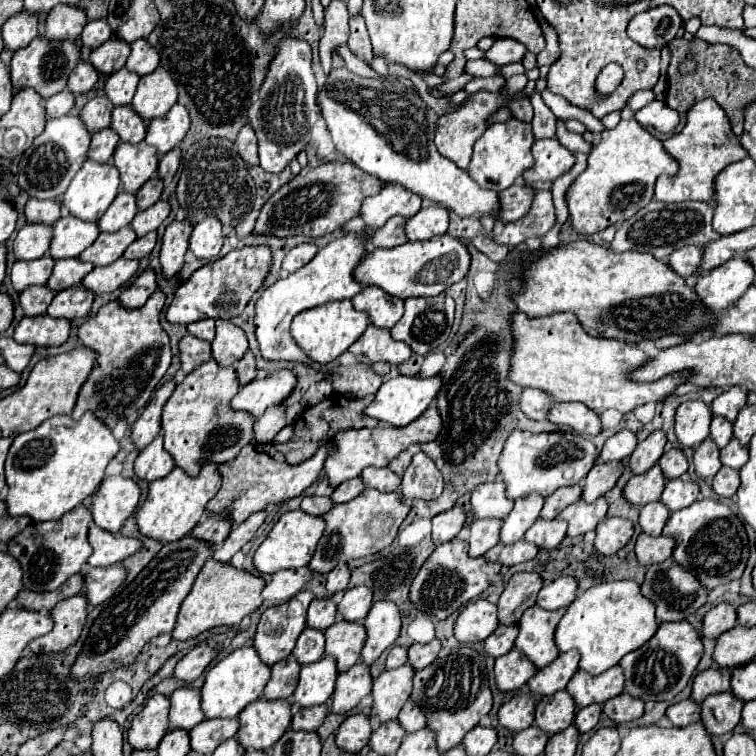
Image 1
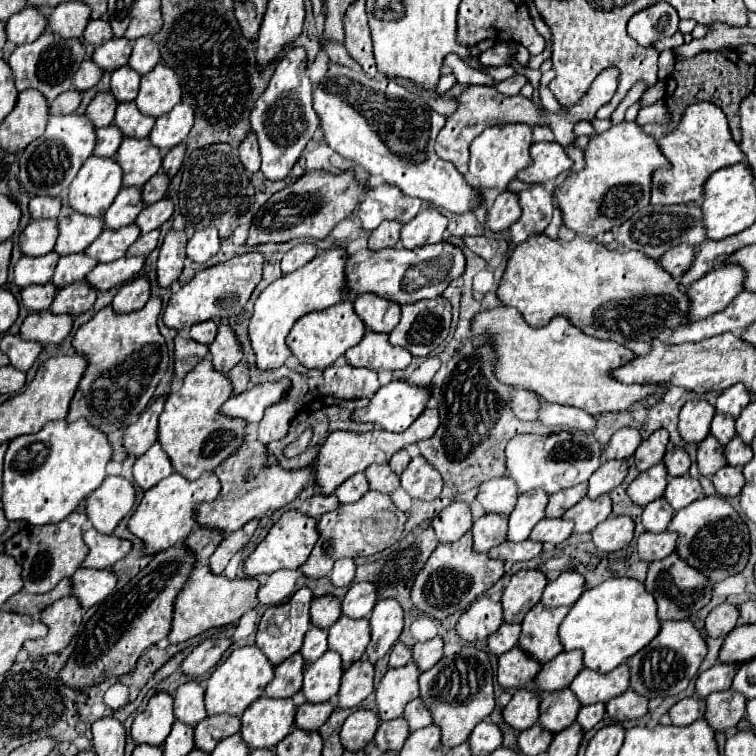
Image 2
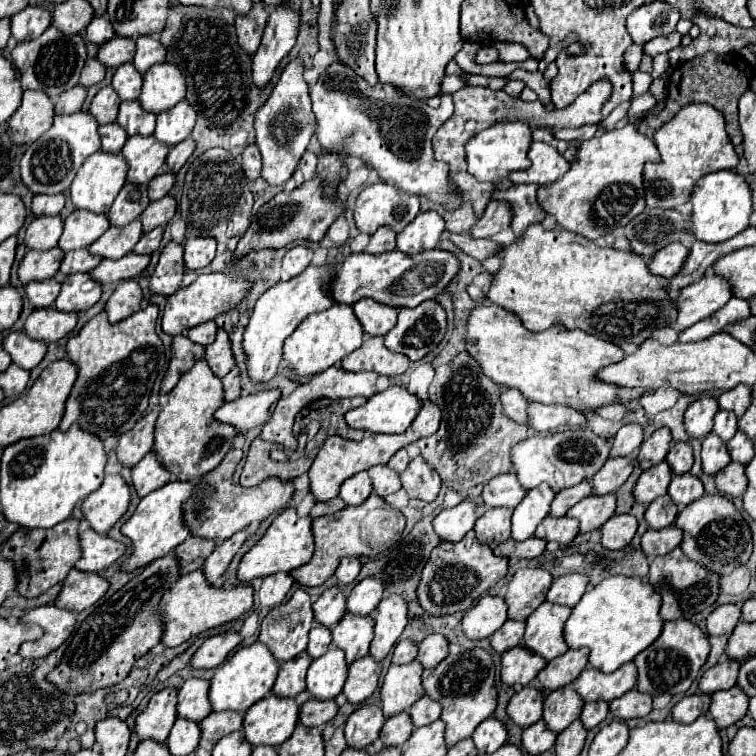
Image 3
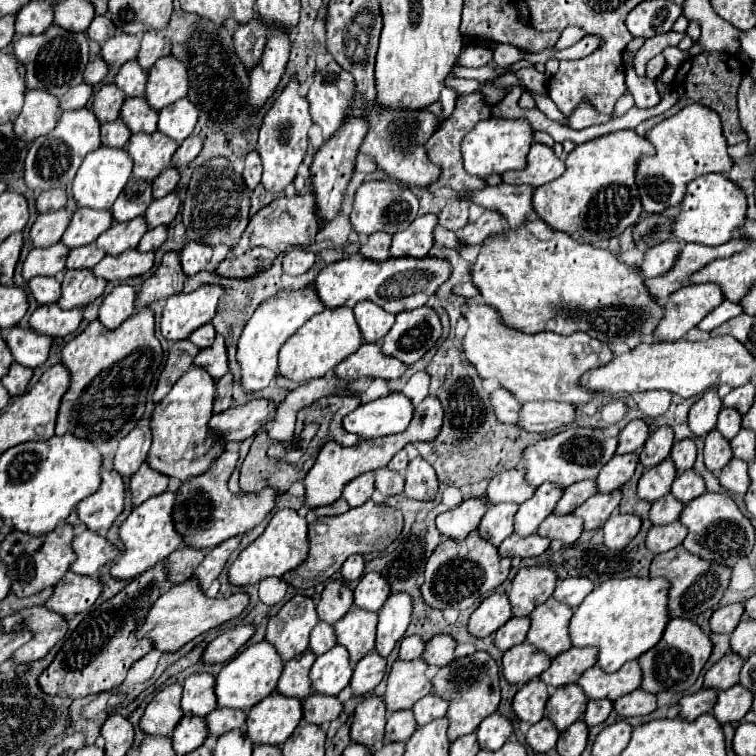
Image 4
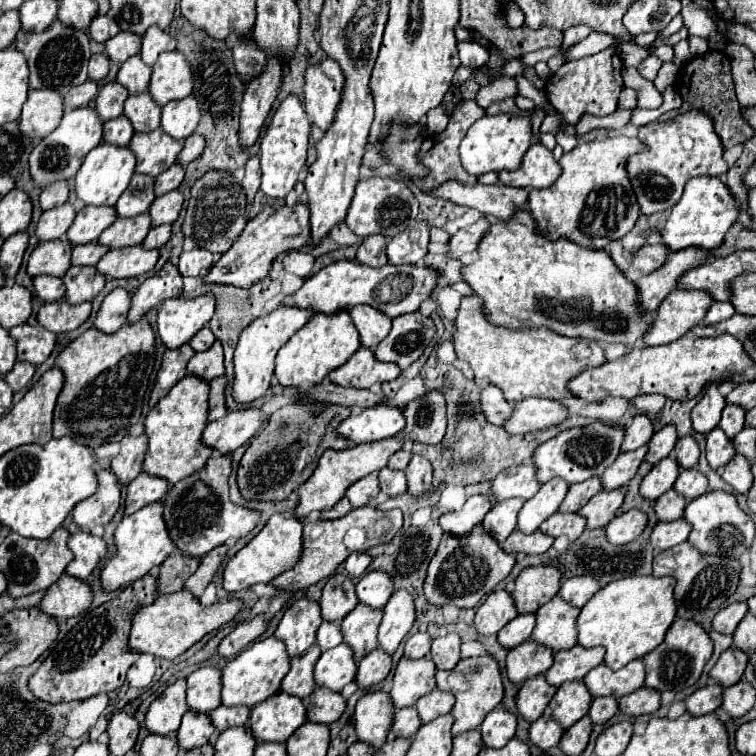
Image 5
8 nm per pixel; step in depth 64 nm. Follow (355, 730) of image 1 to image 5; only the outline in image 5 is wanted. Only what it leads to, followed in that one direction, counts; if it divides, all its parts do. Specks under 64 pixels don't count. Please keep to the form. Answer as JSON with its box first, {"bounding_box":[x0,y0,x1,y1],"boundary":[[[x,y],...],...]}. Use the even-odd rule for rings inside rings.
{"bounding_box":[354,692,392,748],"boundary":[[[368,692],[356,704],[354,728],[360,742],[380,748],[386,742],[392,724],[392,704],[388,704],[386,692]]]}

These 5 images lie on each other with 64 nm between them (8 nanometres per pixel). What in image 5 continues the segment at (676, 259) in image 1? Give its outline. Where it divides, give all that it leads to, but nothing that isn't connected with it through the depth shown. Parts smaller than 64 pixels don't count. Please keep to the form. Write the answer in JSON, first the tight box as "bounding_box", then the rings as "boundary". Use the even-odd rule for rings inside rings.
{"bounding_box":[634,244,670,274],"boundary":[[[644,244],[642,248],[636,250],[634,268],[640,270],[642,274],[652,274],[660,266],[664,266],[668,256],[670,256],[670,250],[664,244]]]}

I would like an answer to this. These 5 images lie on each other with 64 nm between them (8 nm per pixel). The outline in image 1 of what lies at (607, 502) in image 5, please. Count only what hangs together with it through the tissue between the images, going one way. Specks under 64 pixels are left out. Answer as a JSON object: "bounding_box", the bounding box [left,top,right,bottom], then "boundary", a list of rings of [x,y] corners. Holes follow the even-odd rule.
{"bounding_box":[556,498,608,536],"boundary":[[[598,498],[592,504],[580,500],[580,502],[566,506],[556,516],[556,520],[568,522],[568,536],[582,536],[582,534],[594,530],[598,526],[598,522],[602,522],[606,510],[608,510],[608,504],[604,498]]]}

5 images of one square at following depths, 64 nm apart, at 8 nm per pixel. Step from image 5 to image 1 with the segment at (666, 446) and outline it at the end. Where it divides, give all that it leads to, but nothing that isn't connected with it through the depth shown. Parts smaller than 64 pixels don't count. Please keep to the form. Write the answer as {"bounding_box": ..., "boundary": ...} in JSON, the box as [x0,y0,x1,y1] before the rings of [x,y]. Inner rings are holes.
{"bounding_box":[628,430,666,474],"boundary":[[[656,430],[646,440],[638,442],[636,450],[628,458],[630,470],[634,474],[644,474],[646,470],[650,470],[660,460],[664,452],[664,444],[666,444],[666,434],[662,430]]]}

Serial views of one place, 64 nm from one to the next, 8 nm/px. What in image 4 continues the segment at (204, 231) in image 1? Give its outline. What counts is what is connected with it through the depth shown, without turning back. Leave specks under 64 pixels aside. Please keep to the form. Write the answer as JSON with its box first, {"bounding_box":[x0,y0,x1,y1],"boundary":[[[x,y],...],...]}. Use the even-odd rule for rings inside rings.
{"bounding_box":[180,242,214,276],"boundary":[[[188,242],[188,244],[182,248],[182,252],[180,252],[182,270],[184,270],[188,276],[204,270],[204,268],[210,264],[210,260],[212,260],[212,252],[214,252],[214,246],[200,244],[200,242]]]}

